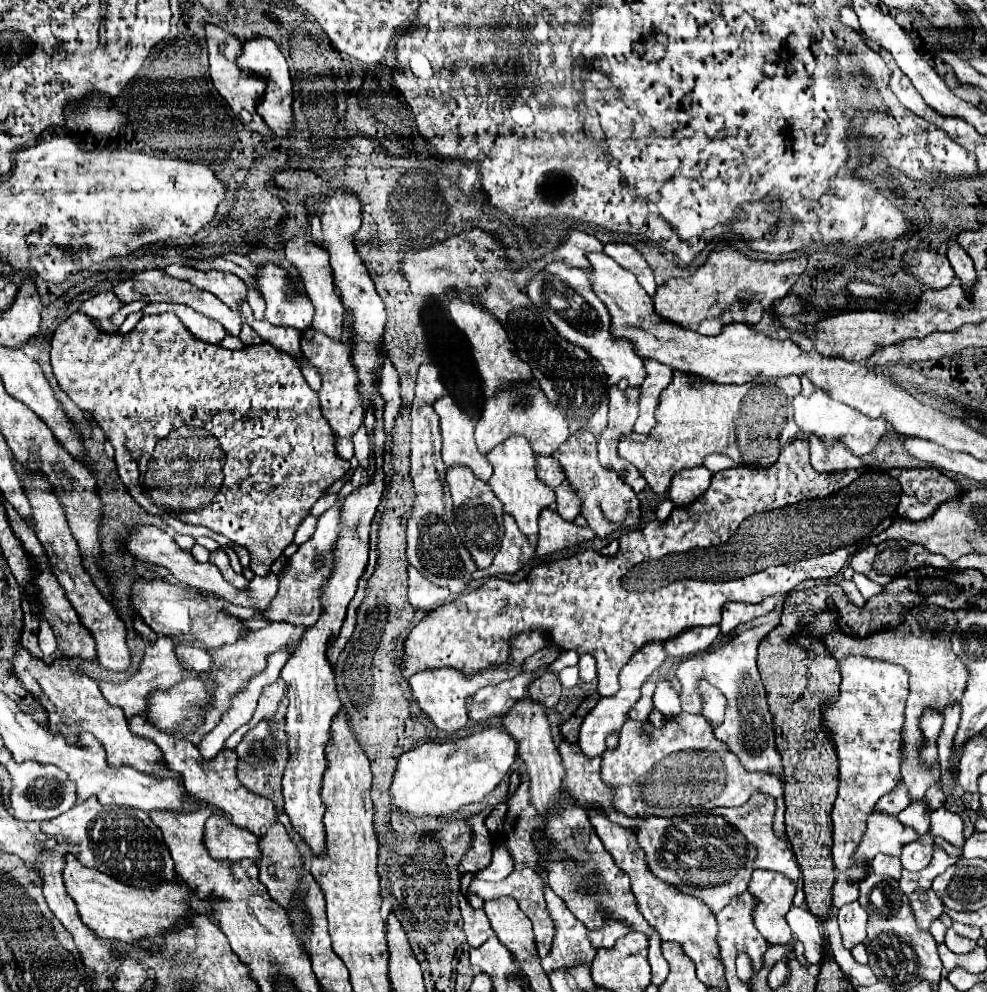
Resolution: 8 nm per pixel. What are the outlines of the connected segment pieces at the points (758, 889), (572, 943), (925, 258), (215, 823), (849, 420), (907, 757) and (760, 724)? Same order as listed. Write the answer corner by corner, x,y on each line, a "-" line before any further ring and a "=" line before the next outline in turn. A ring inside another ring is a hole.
754,871
748,891
758,899
754,921
758,931
770,945
792,945
794,957
794,939
786,923
786,913
792,905
796,885
772,871
=
548,881
544,893
548,911
556,925
556,937
552,949
542,959
544,971
550,973
554,969
568,969
578,963
590,963
594,959
596,949
592,949
592,943
588,941
588,929
580,925
580,921
568,911
562,899
550,889
=
912,249
904,253
902,261
912,275
916,275
924,285
932,289
944,289
954,279
954,271
944,253
932,249
=
212,815
204,827
204,845
216,861
260,861
260,849
256,835
240,829
228,815
=
822,389
816,391
812,397
798,395
794,399
794,421
804,433
814,433
814,435
822,437
826,443
832,443
832,441
846,443
852,449
852,453
856,453
856,457
872,453
886,435
884,417
878,417
878,419
864,417
862,413
854,411
852,407
832,401
828,397
828,393
824,393
=
828,605
826,609
816,615
806,626
806,629
810,631
810,637
830,645
830,653
836,659
856,653
862,657
872,657
872,659
894,663
894,665
902,665
910,673
910,693
906,702
902,732
904,765
902,765
900,773
904,775
902,781
906,783
910,797
912,799
924,797
924,793
940,781
940,767
932,767
932,769
918,767
920,765
918,763
918,747
922,741
922,735
918,729
918,719
920,719
924,707
936,707
942,711
946,705
960,701
964,687
966,687
966,679
968,679
968,669
952,653
952,645
950,645
950,631
956,625
956,613
948,611
944,607
926,605
926,613
920,609
920,623
918,623
918,619
908,615
908,619
900,627
872,633
864,639
850,637
850,635
840,632
837,626
838,619
839,615
836,609
832,605
-
930,631
946,631
946,633
938,635
938,633
930,633
-
934,777
938,777
938,779
934,779
=
758,625
754,629
748,629
740,635
736,635
734,639
730,639
724,647
710,651
710,653
702,653
702,655
694,655
686,661
682,661
676,669
676,677
682,685
680,691
680,699
682,699
682,709
686,713
694,713
694,715
702,715
702,701
700,701
700,693
696,689
696,685
700,685
702,679
706,679
710,685
716,685
716,689
720,689
728,701
728,709
726,709
726,717
720,725
716,725
714,729
714,737
724,741
728,745
728,749
740,759
742,767
746,771
764,771
776,777
782,777
784,769
782,769
782,761
780,761
780,753
776,751
776,743
774,743
774,723
772,723
772,713
768,709
766,703
766,691
756,667
756,655
758,655
758,645
760,641
770,633
772,625

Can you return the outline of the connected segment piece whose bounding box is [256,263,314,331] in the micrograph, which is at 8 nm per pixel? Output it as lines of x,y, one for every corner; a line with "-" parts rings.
268,263
258,273
258,287
266,301
266,321
278,327
294,327
304,331
312,323
312,303
306,295
288,295
286,273

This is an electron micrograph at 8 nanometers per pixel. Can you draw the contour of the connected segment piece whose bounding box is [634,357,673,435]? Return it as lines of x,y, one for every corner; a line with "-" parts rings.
652,357
644,359
644,366
647,375
640,385
640,389
642,389
640,417
634,425
634,431
638,434
648,435
656,425
655,411
660,403
660,393
672,383
673,369
652,359

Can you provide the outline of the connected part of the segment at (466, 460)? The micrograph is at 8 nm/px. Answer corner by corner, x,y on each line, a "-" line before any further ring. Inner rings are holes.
444,395
436,399
434,411
440,415
442,429
442,459
446,465
466,465
472,473
488,481
492,475
492,465
484,455
480,455
474,441
474,425
466,411
458,407
458,403

